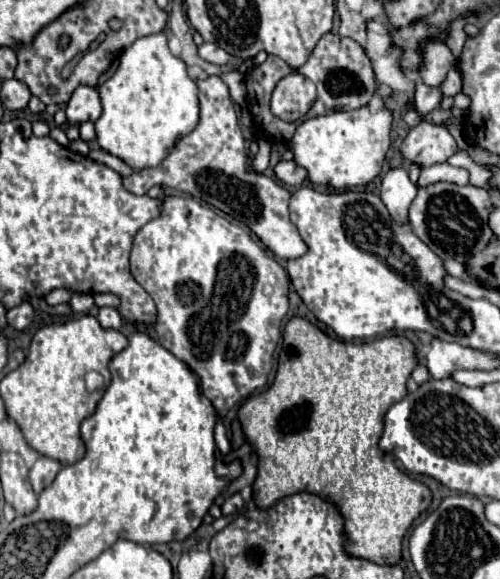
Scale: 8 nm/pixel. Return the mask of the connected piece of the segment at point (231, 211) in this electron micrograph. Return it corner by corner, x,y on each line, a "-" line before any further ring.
207,77
205,81
197,81
197,87
201,103
199,125
175,143
161,165
123,177
123,187
135,195
145,195
153,185
189,193
245,223
277,257
301,257
305,253
305,243
297,227
289,221
291,193
277,185
275,179
249,169
245,140
227,85
219,77

